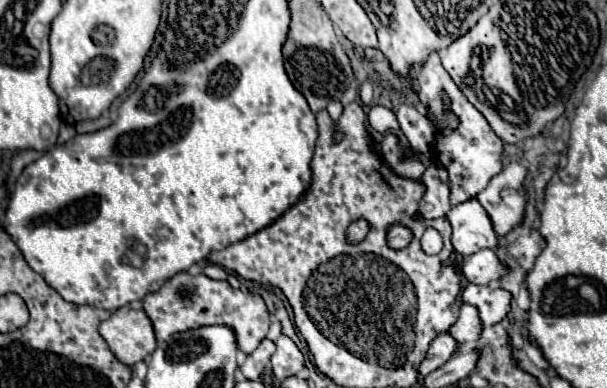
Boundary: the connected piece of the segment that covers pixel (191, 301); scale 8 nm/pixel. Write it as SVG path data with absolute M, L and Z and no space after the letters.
M188 272L176 274L174 278L170 278L170 282L166 282L166 286L162 286L162 290L148 294L144 298L144 312L154 324L158 342L168 340L176 332L222 324L234 330L238 350L242 350L244 354L256 350L258 342L266 338L270 326L270 314L260 296L234 290L228 282L212 280L206 274L198 274L198 276L190 276Z

